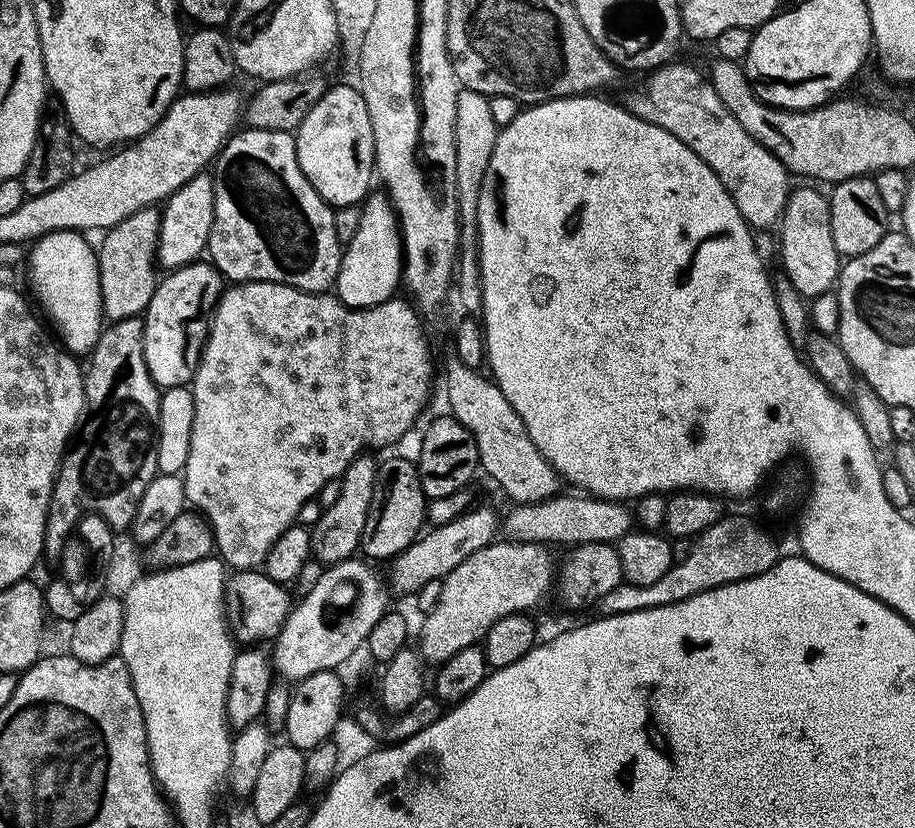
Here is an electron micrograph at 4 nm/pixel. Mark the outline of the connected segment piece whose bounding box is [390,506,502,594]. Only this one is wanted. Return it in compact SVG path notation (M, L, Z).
M472 506L458 518L445 520L443 524L433 527L431 529L433 532L425 531L416 537L416 541L409 548L402 550L399 556L391 561L391 591L415 594L420 591L422 586L426 586L426 582L443 580L458 566L462 566L462 562L466 562L466 558L470 558L470 554L478 554L478 550L493 543L497 539L501 524L501 517L498 512L496 516L494 509Z

